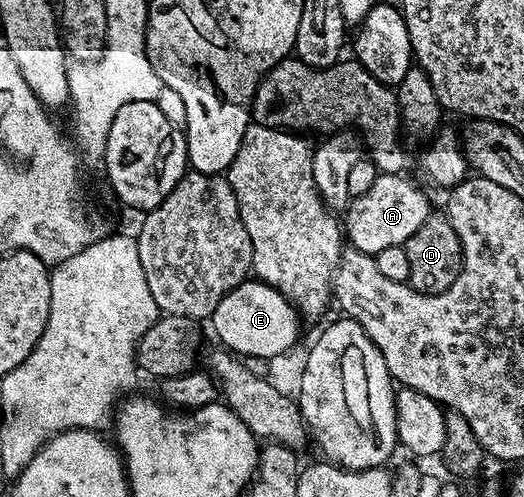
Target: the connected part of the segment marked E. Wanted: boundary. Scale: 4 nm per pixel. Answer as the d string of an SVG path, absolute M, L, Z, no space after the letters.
M254 277L225 293L209 320L209 326L226 350L240 357L248 355L265 360L278 359L290 352L287 350L299 339L299 323L301 316L293 304L280 291Z

